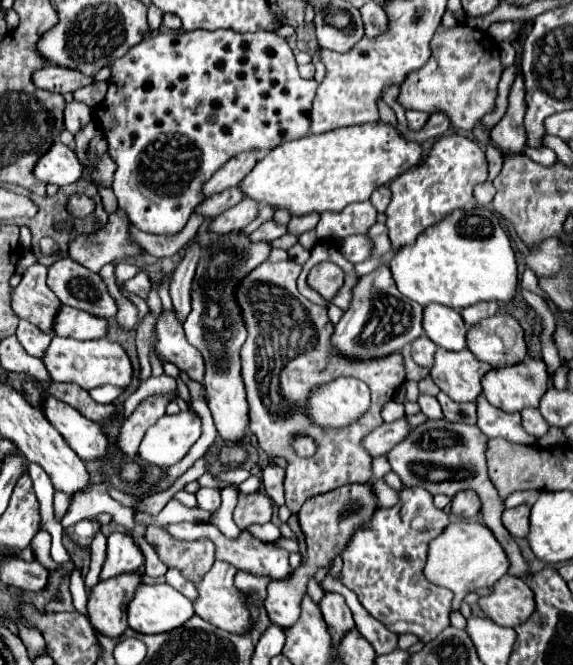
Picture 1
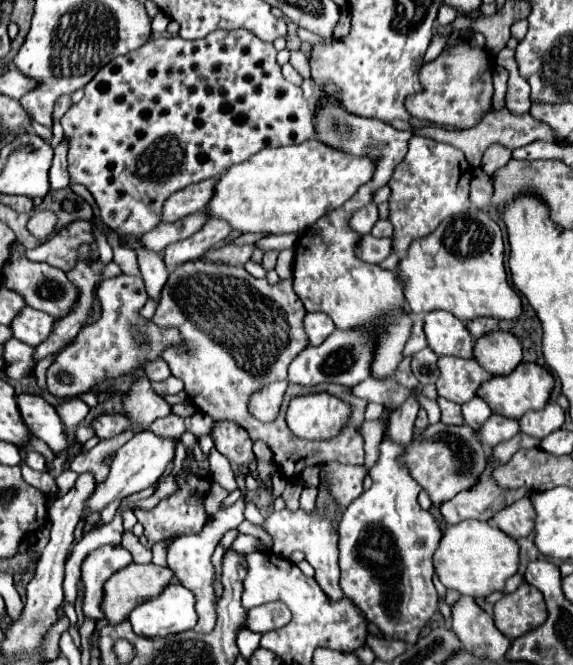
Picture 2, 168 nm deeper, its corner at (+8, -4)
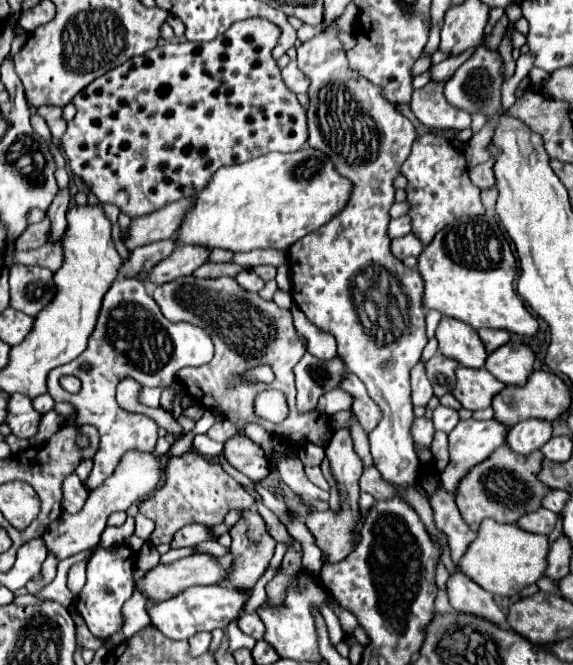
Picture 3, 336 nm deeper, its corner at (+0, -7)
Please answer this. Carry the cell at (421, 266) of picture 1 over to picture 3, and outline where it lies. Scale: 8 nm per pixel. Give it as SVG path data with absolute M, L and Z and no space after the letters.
M462 217L456 223L450 223L432 239L430 245L424 247L418 257L418 269L426 283L426 309L436 309L448 317L472 325L474 329L490 327L526 337L536 335L538 321L514 291L518 267L496 217Z

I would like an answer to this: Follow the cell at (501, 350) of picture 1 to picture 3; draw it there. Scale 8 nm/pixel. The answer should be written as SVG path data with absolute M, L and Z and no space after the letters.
M518 341L492 351L486 359L486 369L504 385L524 385L532 373L534 353Z

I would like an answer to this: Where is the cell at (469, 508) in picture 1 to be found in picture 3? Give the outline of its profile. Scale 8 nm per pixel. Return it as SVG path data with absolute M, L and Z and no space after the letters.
M506 445L498 447L488 459L468 471L458 485L456 503L472 531L478 531L482 519L494 519L498 523L516 523L522 515L542 507L542 499L552 491L538 479L544 455L534 451L530 455L518 455Z

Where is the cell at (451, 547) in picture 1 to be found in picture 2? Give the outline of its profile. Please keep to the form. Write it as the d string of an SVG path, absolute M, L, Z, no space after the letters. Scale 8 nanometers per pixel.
M464 520L456 526L446 526L438 550L432 556L434 574L448 590L458 590L464 596L484 598L504 588L504 582L518 570L518 544L496 526L480 520Z

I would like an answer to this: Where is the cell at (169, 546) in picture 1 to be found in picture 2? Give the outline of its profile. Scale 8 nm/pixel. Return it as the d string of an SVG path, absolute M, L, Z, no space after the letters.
M178 474L176 476L178 484L180 484L180 490L162 500L154 510L150 512L142 512L142 510L136 510L136 518L138 522L144 526L144 536L148 540L148 548L154 548L158 542L166 542L170 544L174 538L178 538L180 534L196 534L202 530L202 526L206 524L206 520L213 516L222 508L222 502L224 498L228 496L228 492L224 488L220 488L212 478L206 478L206 476L200 476L200 474Z

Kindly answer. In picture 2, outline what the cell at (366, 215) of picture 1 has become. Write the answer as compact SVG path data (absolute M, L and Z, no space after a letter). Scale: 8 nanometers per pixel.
M368 204L366 208L358 208L352 216L350 216L350 228L356 232L356 234L360 234L360 236L364 236L364 234L368 234L370 230L372 230L372 226L374 226L374 222L378 220L378 208L374 206L374 204Z

